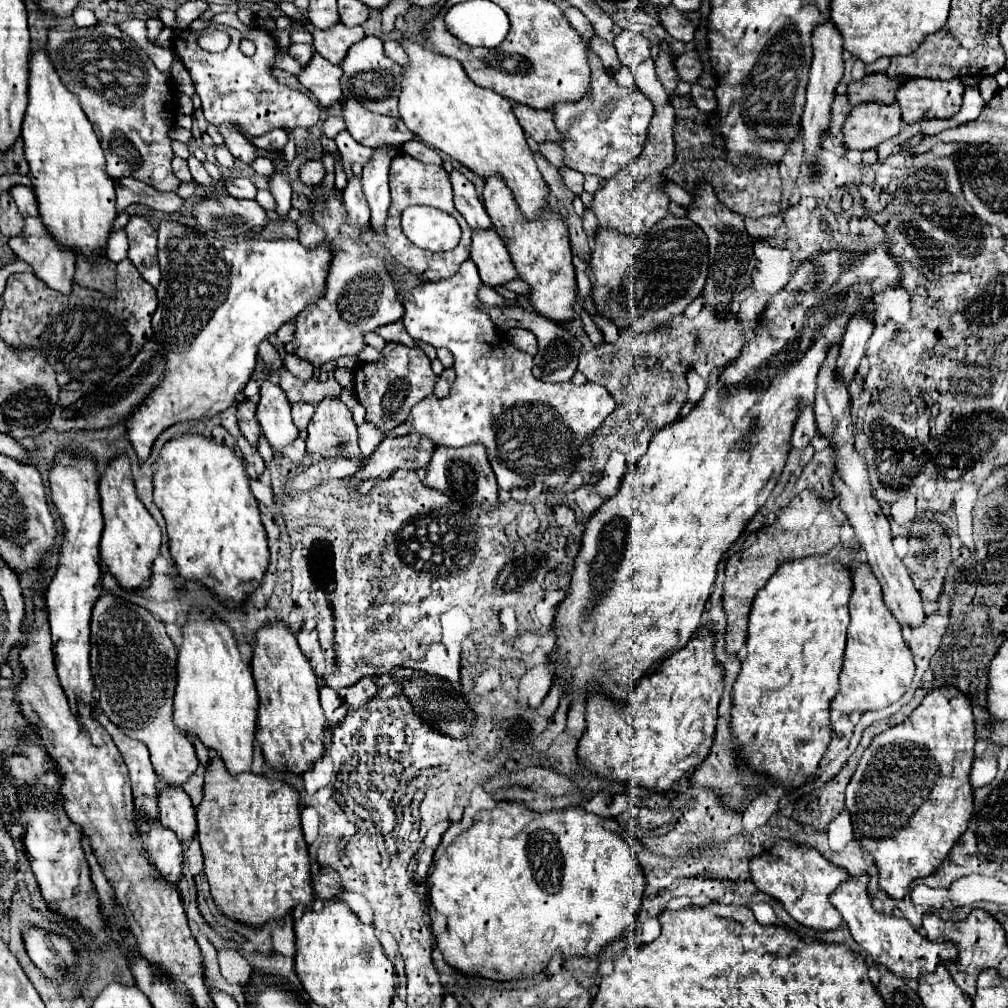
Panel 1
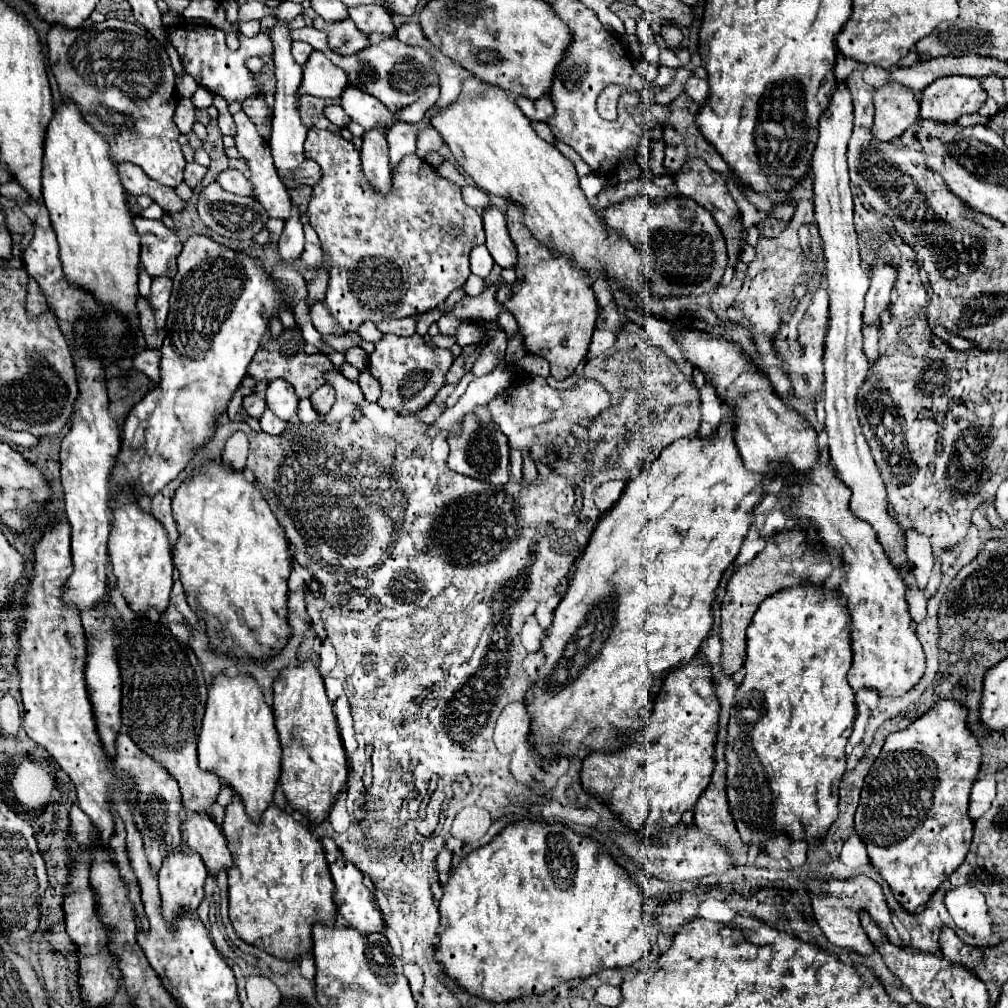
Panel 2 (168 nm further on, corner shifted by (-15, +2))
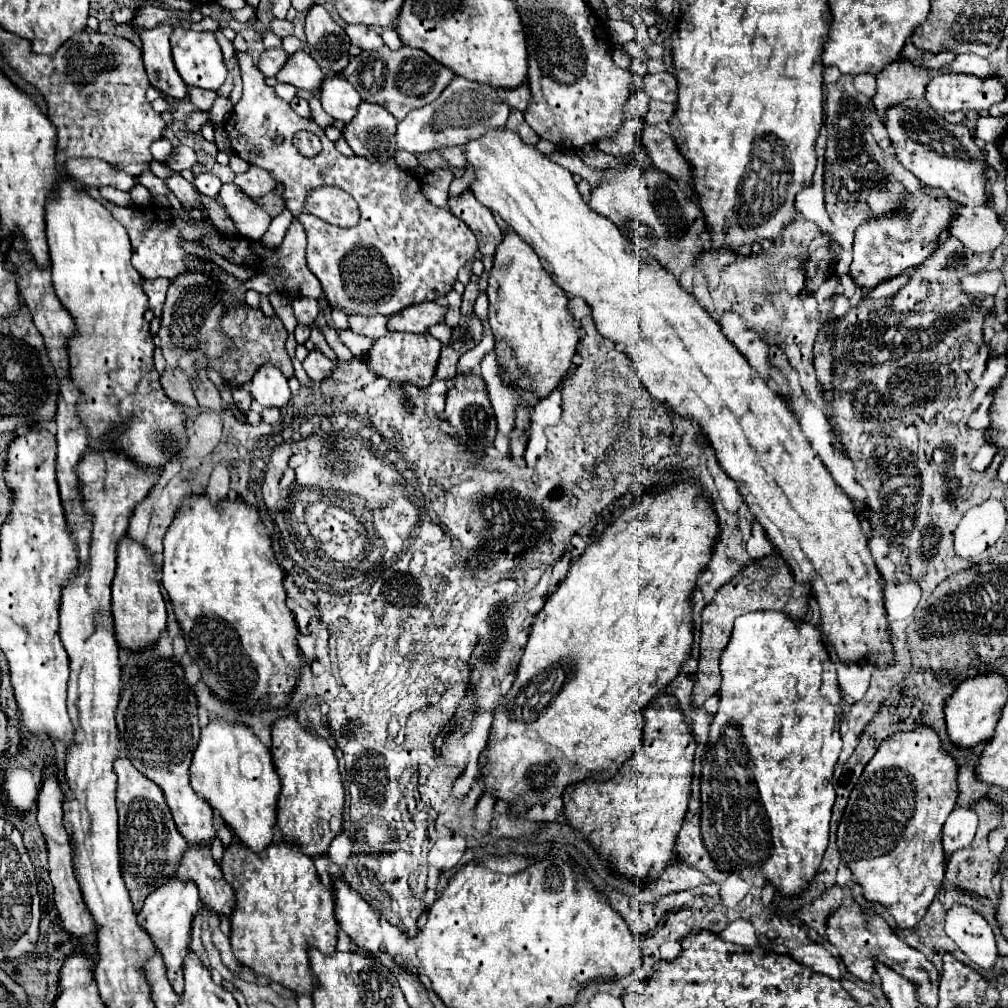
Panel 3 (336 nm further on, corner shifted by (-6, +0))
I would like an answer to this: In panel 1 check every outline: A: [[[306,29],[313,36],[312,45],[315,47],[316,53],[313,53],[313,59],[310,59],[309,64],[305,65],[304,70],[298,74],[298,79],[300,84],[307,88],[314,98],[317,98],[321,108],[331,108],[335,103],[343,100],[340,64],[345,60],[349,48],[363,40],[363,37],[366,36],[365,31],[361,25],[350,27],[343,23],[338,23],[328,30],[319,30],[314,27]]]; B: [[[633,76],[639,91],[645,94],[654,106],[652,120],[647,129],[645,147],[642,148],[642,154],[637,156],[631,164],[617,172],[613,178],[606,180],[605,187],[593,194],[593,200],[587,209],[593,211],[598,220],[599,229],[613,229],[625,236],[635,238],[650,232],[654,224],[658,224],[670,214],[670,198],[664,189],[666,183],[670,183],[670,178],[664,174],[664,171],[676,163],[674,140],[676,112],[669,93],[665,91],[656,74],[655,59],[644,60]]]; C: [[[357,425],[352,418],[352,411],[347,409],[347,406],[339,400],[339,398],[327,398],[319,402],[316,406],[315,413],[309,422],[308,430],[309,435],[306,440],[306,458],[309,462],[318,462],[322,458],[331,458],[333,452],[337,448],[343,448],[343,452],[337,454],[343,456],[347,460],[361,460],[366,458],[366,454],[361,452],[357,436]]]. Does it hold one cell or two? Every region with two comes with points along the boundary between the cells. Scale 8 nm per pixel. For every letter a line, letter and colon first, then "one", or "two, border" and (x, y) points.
A: two, border (316, 53), (318, 52), (329, 62), (339, 65)
B: one
C: one

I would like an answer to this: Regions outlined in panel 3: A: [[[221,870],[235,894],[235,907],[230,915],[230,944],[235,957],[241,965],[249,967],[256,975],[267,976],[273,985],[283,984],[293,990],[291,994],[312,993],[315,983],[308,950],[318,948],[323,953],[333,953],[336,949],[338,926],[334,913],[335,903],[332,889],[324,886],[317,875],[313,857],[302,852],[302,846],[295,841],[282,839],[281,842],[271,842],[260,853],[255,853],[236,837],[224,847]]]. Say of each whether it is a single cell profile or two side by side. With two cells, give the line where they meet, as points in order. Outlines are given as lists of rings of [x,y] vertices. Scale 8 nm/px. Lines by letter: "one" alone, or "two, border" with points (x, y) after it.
A: one

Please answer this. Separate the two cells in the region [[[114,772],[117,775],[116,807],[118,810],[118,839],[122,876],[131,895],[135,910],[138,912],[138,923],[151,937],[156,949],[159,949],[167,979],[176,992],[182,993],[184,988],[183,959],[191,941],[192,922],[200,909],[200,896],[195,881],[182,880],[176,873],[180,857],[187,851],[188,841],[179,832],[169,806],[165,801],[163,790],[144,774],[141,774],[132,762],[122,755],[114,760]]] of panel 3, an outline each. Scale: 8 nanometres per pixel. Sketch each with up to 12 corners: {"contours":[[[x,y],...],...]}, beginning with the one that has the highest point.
{"contours":[[[114,760],[122,876],[139,913],[188,841],[164,792]],[[169,876],[138,923],[167,979],[184,988],[183,959],[200,909],[195,881]]]}

